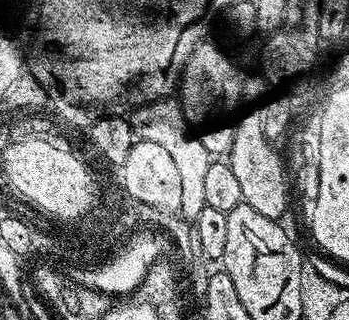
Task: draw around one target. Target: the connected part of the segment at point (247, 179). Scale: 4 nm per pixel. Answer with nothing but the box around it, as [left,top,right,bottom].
[229,112,288,221]

